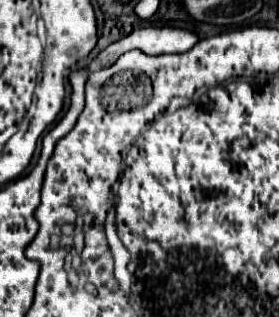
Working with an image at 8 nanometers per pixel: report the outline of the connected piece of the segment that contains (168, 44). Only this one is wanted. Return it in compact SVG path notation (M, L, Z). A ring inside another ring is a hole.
M143 27L133 31L131 35L111 43L105 51L101 51L89 65L89 71L99 71L117 61L119 55L131 51L131 49L143 49L145 53L151 55L161 55L161 53L183 53L191 49L199 37L189 31L189 29L179 29L179 27Z

